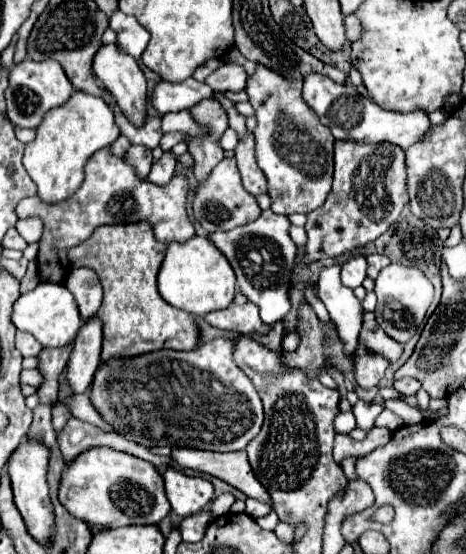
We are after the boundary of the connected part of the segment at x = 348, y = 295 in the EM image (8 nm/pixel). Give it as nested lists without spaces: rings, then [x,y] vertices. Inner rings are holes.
[[[331,265],[321,271],[317,287],[323,305],[327,307],[331,321],[335,323],[337,335],[343,343],[343,353],[353,357],[359,347],[359,333],[363,325],[363,307],[361,301],[353,295],[351,289],[343,287],[339,279],[339,265]]]

